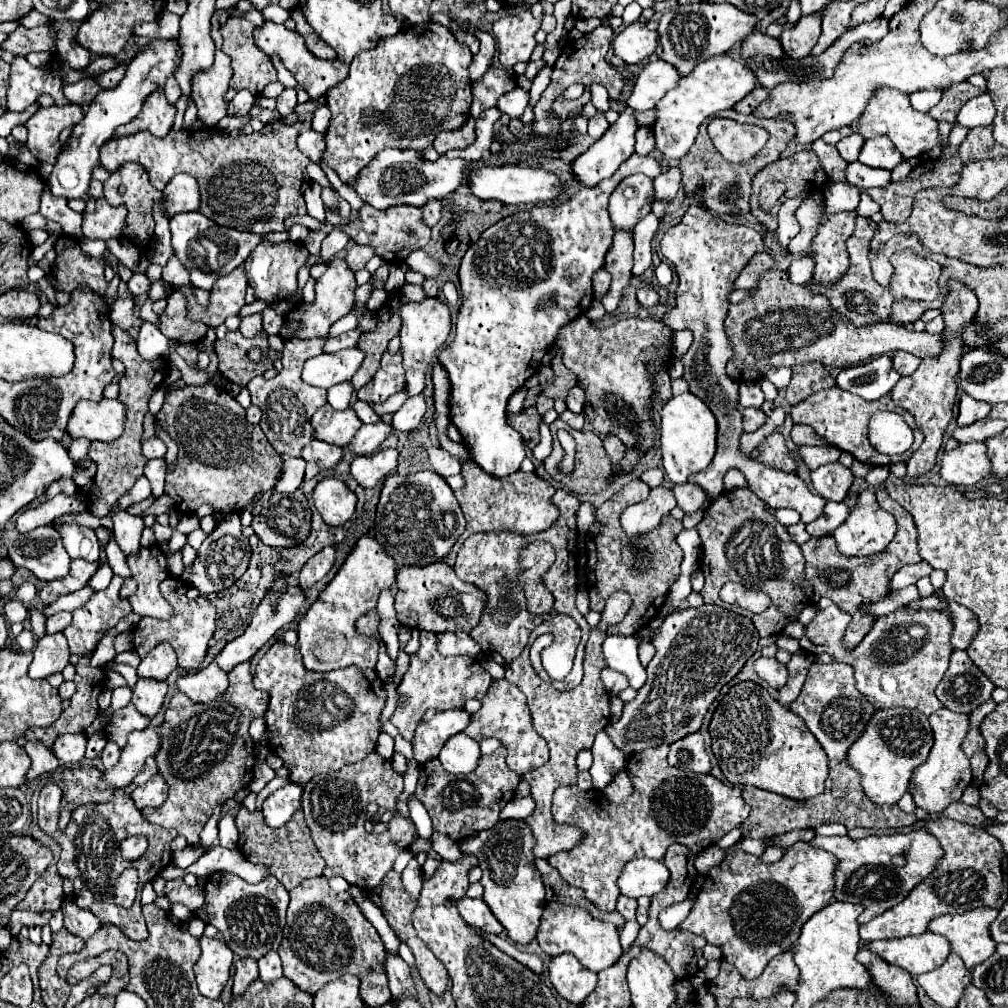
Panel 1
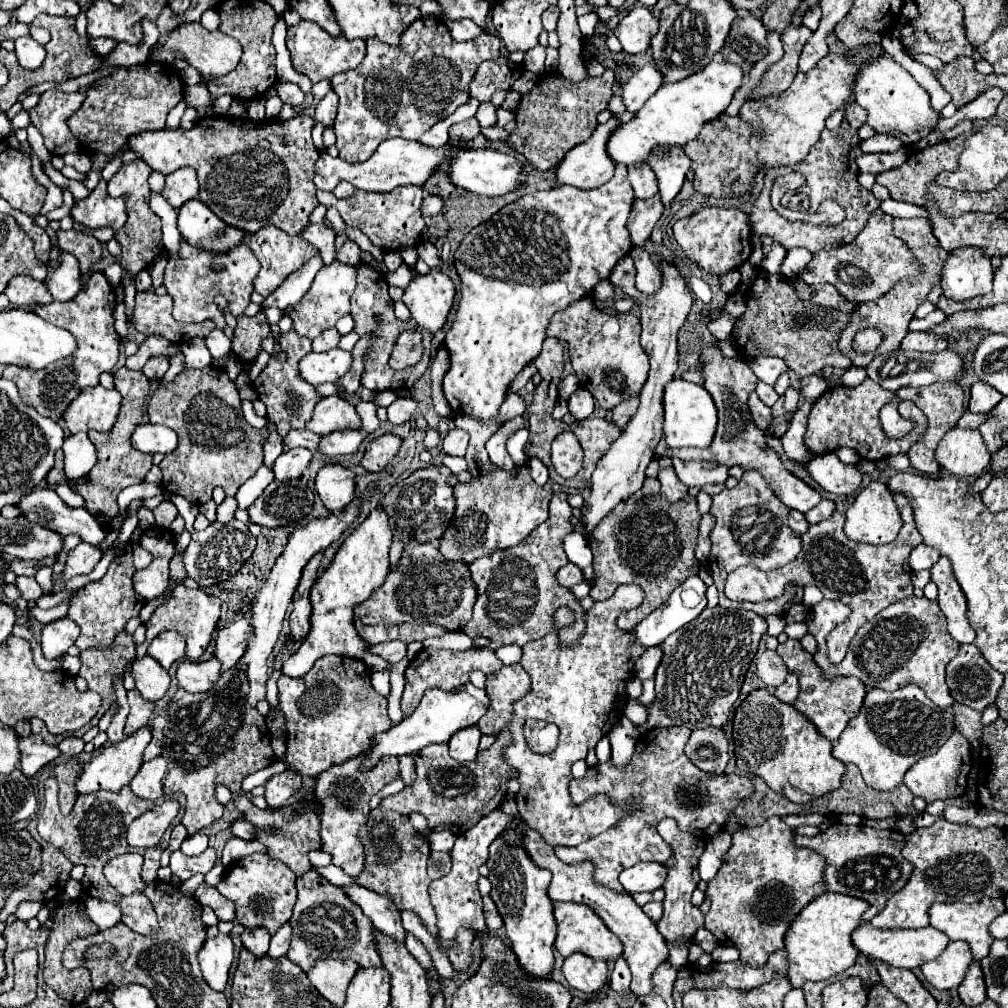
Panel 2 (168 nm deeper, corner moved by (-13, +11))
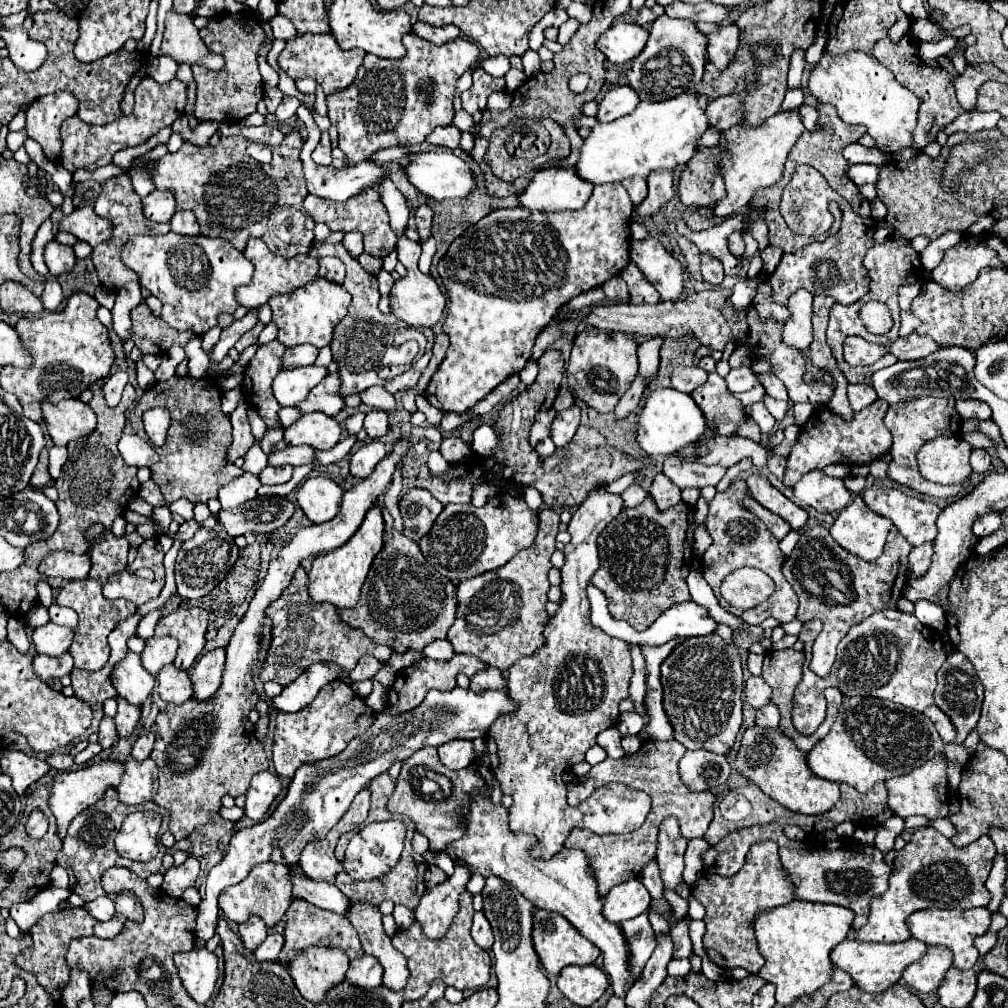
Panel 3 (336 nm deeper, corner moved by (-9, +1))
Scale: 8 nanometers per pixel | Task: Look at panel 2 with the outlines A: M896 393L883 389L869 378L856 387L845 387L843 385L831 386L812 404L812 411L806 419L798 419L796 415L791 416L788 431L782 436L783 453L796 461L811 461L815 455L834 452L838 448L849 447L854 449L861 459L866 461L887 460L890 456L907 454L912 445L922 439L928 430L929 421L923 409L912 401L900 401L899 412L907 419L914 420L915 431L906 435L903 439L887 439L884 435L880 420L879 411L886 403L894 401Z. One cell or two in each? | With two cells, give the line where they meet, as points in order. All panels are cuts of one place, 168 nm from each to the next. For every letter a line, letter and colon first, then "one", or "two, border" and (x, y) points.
A: two, border (807, 423), (803, 434), (803, 442), (815, 454)

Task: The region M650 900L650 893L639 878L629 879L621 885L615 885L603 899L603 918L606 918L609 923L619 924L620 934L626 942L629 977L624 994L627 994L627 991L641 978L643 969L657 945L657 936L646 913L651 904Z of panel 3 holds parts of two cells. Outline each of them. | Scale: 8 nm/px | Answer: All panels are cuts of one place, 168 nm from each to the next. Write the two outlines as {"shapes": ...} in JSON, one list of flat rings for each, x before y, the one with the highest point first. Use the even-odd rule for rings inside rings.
{"shapes":[[[639,878,629,879,612,887,604,896,602,915,607,922,619,924,645,914,651,904,651,896]],[[647,913,619,923,627,947,628,980,624,994,641,978,644,967,657,945,656,934]]]}

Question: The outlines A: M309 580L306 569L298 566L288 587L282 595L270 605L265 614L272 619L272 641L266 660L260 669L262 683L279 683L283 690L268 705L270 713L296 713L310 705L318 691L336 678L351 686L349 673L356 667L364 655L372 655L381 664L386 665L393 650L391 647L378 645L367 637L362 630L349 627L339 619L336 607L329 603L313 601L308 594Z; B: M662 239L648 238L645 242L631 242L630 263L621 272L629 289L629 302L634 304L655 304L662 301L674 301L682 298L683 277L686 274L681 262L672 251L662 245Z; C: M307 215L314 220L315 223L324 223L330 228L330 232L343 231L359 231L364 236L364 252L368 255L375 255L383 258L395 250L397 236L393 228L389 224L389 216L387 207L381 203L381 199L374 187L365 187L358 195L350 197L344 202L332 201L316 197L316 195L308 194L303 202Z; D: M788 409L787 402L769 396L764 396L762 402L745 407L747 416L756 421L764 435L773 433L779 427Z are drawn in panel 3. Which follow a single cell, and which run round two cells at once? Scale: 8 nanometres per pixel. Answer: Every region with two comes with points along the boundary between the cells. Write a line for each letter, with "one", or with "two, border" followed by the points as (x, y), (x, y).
A: two, border (337, 677), (340, 671), (340, 667), (337, 664), (316, 662), (310, 664), (283, 688)
B: two, border (630, 262), (652, 285), (661, 299)
C: one
D: two, border (761, 402), (769, 414), (779, 423)

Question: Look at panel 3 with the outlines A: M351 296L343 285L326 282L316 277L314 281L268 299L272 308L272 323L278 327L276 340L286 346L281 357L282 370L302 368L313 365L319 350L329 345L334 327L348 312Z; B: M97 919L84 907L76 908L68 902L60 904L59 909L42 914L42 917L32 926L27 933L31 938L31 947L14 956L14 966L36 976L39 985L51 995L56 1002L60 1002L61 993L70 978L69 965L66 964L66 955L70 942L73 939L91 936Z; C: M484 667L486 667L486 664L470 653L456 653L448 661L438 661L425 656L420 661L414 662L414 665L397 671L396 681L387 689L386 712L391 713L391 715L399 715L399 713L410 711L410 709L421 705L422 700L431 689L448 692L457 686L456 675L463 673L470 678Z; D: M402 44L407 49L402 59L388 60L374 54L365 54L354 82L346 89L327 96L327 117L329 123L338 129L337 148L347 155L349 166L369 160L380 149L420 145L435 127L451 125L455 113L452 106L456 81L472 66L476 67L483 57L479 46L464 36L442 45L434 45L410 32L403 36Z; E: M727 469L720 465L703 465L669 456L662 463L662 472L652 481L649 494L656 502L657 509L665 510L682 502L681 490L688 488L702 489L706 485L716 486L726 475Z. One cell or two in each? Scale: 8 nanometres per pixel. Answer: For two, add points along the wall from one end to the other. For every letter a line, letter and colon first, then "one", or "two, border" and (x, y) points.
A: two, border (286, 347), (308, 343), (319, 349)
B: one
C: one
D: one
E: two, border (661, 473), (671, 480), (681, 489)

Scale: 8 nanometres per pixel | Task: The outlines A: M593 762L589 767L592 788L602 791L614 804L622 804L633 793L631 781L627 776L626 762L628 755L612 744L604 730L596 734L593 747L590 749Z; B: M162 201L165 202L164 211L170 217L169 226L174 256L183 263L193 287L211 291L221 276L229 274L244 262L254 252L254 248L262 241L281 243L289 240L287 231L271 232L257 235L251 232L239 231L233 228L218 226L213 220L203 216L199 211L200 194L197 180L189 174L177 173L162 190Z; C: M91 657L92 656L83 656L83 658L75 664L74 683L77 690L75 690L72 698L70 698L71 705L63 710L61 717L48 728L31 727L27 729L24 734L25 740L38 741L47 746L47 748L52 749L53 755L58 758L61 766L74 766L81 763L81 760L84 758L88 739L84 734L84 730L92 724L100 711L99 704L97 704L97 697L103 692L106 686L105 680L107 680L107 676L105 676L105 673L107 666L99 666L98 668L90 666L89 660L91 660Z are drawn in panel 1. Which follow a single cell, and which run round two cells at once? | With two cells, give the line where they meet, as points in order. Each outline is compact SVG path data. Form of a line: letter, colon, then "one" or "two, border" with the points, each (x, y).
A: two, border (623, 769), (619, 770), (601, 790)
B: two, border (198, 211), (176, 213), (170, 217)
C: two, border (83, 733), (63, 733), (54, 740), (52, 748)

